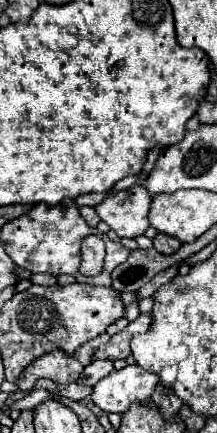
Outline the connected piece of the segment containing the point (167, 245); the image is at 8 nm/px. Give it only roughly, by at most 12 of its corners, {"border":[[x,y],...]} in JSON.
{"border":[[158,234],[152,242],[162,254],[176,254],[180,240]]}

